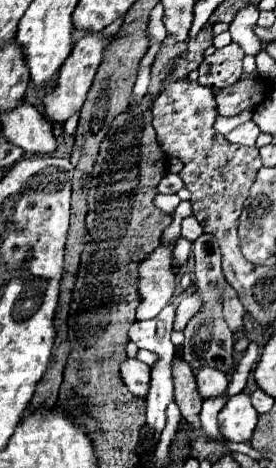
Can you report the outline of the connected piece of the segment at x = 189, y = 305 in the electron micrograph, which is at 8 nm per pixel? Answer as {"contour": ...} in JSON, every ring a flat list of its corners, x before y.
{"contour":[[191,295,187,299,183,299,179,305,177,305,177,311,175,311,175,323,173,323,173,329,175,331,183,331,187,321,199,311,201,303,197,299,197,295]]}

